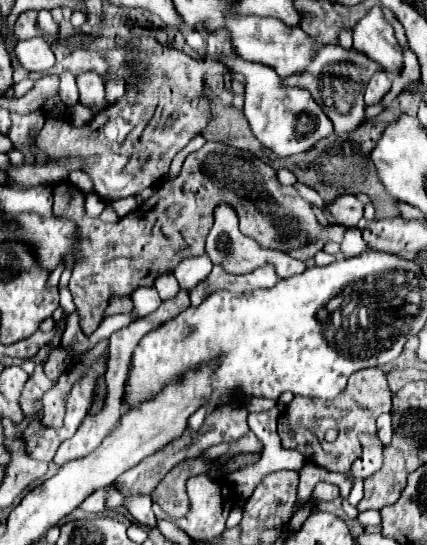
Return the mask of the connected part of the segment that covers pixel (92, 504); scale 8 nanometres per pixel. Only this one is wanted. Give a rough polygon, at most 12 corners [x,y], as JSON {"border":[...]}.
{"border":[[112,486],[92,494],[80,504],[84,512],[98,514],[104,510],[104,492]]}

